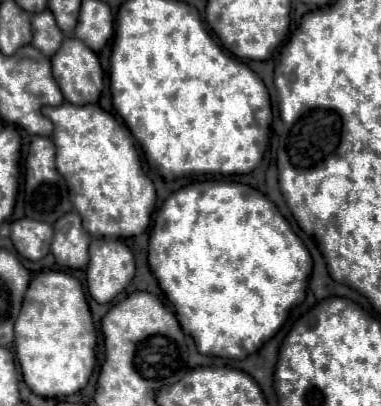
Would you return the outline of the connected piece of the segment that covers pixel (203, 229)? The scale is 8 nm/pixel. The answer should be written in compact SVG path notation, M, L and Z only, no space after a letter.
M205 180L205 182L193 182L187 184L183 188L179 188L177 192L173 192L161 206L161 210L157 212L153 230L151 230L151 238L149 238L149 256L147 256L149 268L155 274L161 290L167 294L167 300L171 302L175 316L183 328L185 334L189 334L195 344L197 350L201 354L211 354L211 356L219 356L219 358L233 358L233 360L243 360L249 354L257 352L283 324L283 320L287 318L287 312L291 306L299 304L305 298L305 288L307 288L307 278L311 274L313 268L313 260L305 248L305 244L299 240L299 236L291 230L289 222L281 216L281 212L277 210L277 206L263 196L261 192L257 192L251 186L239 184L239 182L230 182L223 180Z

